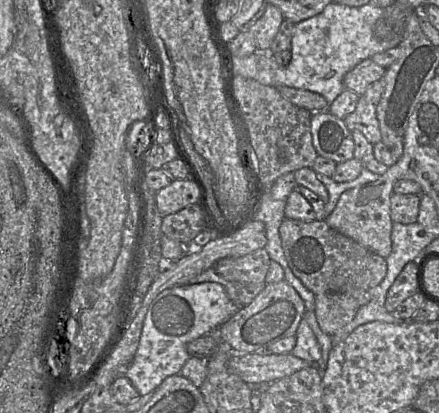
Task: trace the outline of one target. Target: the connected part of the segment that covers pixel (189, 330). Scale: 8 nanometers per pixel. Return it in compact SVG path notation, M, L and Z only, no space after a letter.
M216 282L185 284L163 290L148 307L138 348L124 376L131 381L140 396L154 392L165 378L180 373L190 357L186 350L188 342L210 332L215 332L238 309L240 308L230 300L224 287Z

